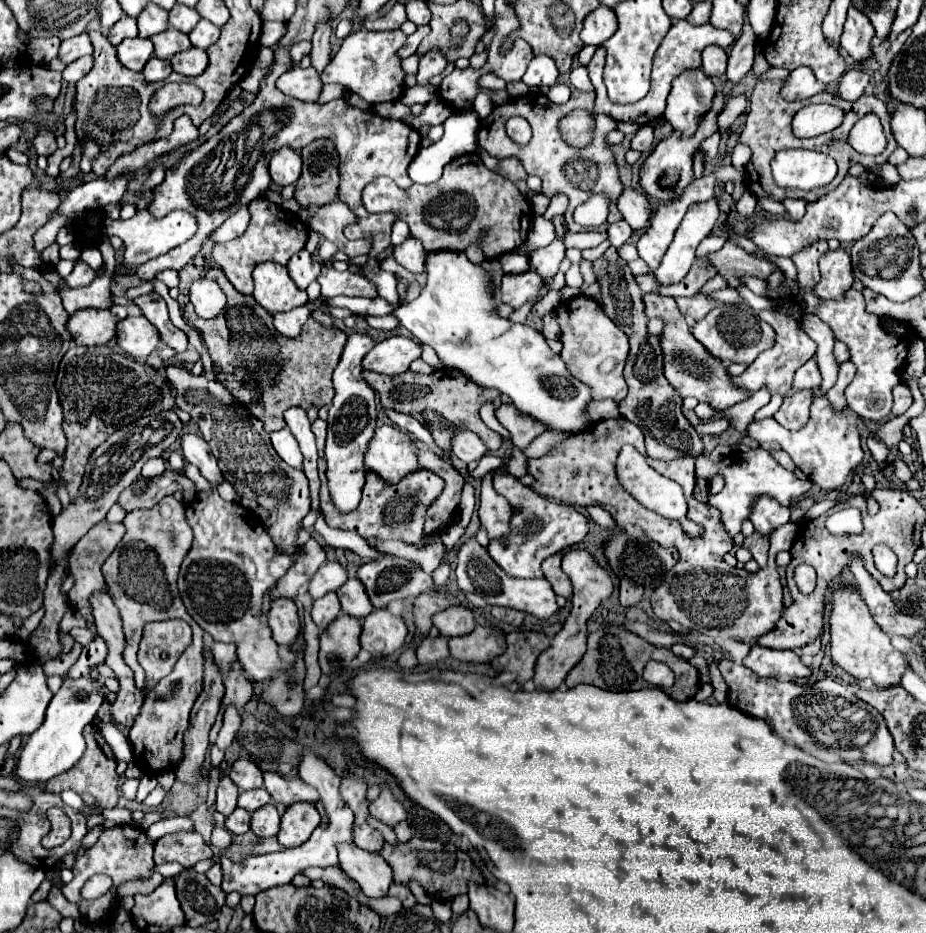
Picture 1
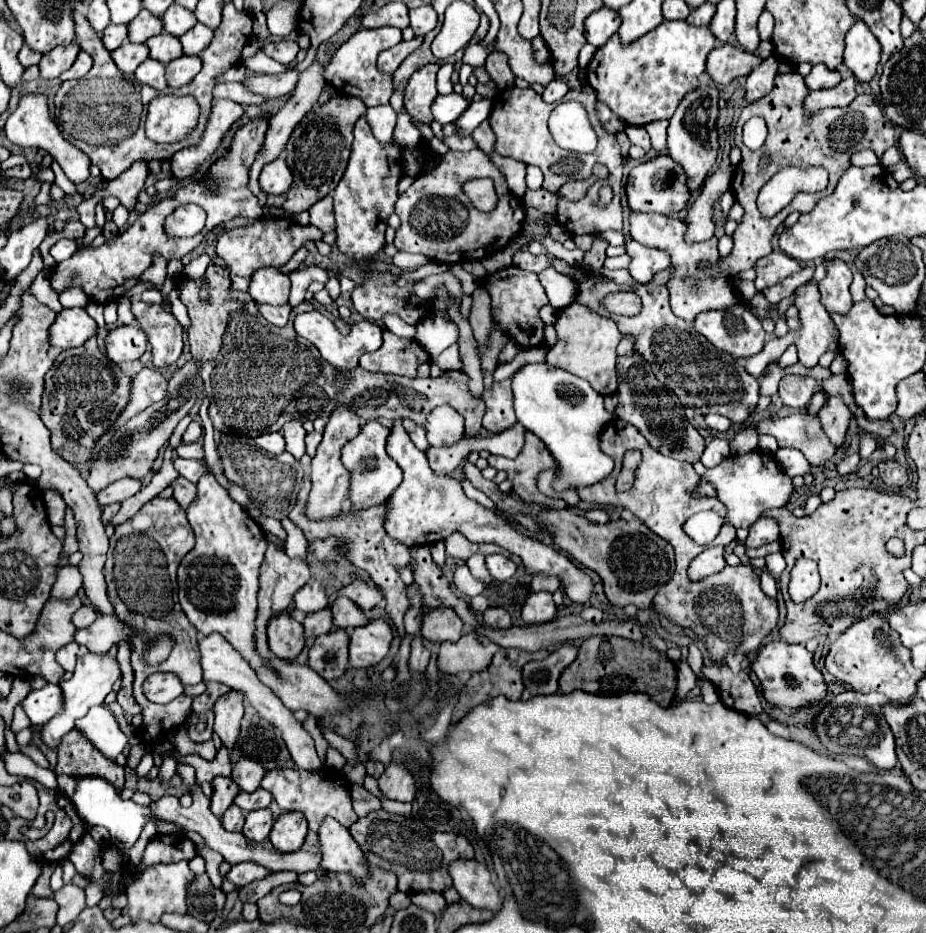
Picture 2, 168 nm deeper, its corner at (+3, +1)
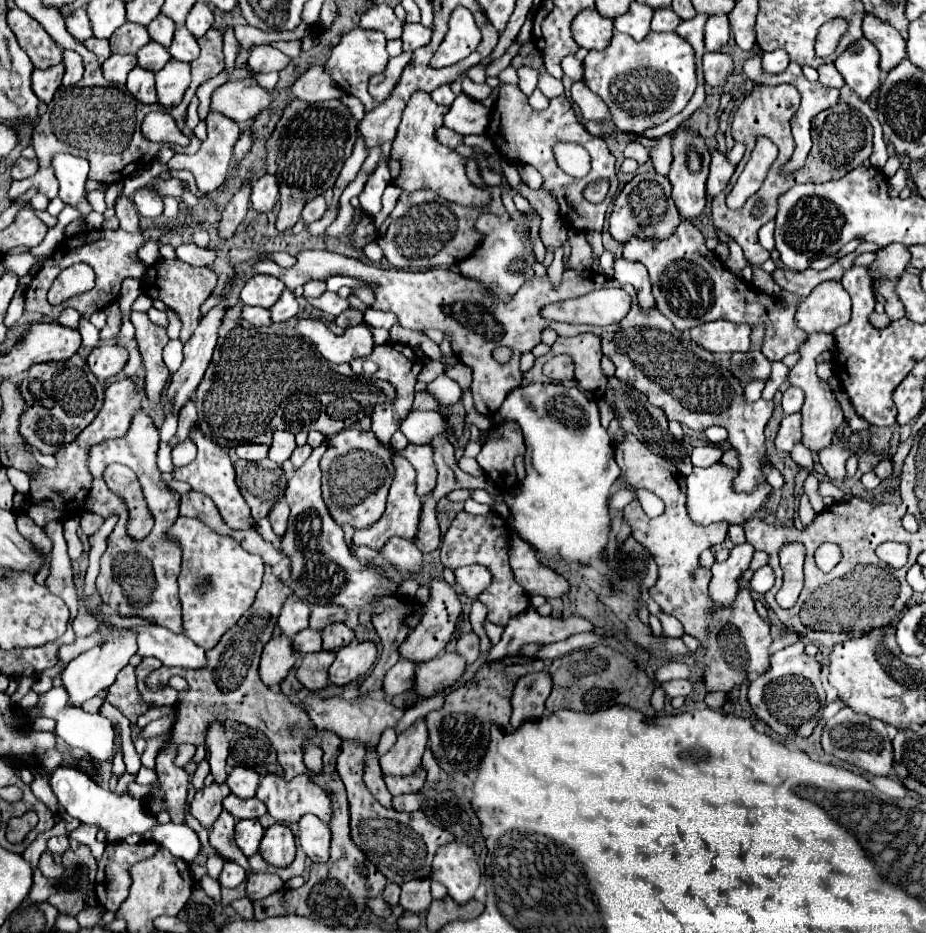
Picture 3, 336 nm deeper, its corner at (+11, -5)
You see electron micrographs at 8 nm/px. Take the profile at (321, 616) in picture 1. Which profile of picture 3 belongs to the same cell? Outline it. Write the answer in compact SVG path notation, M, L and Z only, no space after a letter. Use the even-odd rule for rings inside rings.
M303 629L293 637L293 647L301 653L317 653L321 649L321 631L313 631L313 629Z

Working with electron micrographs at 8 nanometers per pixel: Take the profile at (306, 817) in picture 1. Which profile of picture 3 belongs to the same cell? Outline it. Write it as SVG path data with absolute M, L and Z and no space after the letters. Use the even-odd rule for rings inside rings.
M275 823L261 839L261 857L273 867L287 867L295 859L295 839L289 827Z

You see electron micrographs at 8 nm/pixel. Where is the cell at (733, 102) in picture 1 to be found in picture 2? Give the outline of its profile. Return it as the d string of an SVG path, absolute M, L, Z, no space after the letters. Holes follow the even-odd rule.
M771 55L765 59L765 63L759 65L759 69L755 69L747 77L747 85L745 85L745 101L747 103L757 101L771 91L773 77L777 75L777 65L779 65L779 59L775 59L775 55Z

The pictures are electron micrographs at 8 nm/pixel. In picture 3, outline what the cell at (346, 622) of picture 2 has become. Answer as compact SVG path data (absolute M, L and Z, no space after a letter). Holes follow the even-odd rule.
M333 623L323 629L323 649L337 653L341 647L349 645L355 639L355 633L345 623Z

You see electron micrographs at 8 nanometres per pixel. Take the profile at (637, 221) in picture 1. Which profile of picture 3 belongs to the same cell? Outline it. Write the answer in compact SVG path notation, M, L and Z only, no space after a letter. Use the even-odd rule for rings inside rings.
M681 223L677 233L673 233L667 241L629 241L623 249L623 259L639 261L647 267L657 309L681 331L717 319L763 325L765 335L761 351L771 361L781 361L807 341L807 333L799 329L793 319L797 307L785 307L779 297L759 293L743 277L725 269L715 253L705 247L705 237L695 225Z

